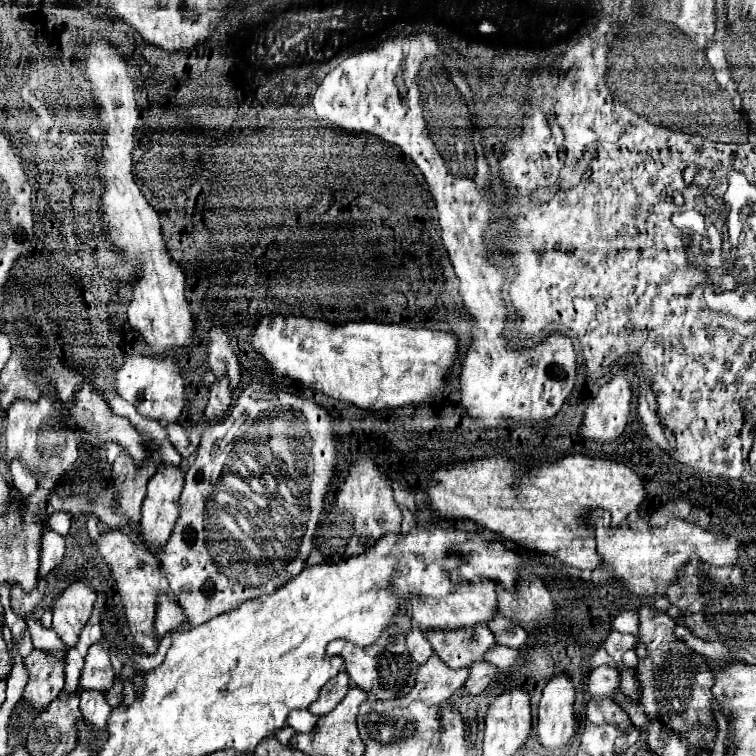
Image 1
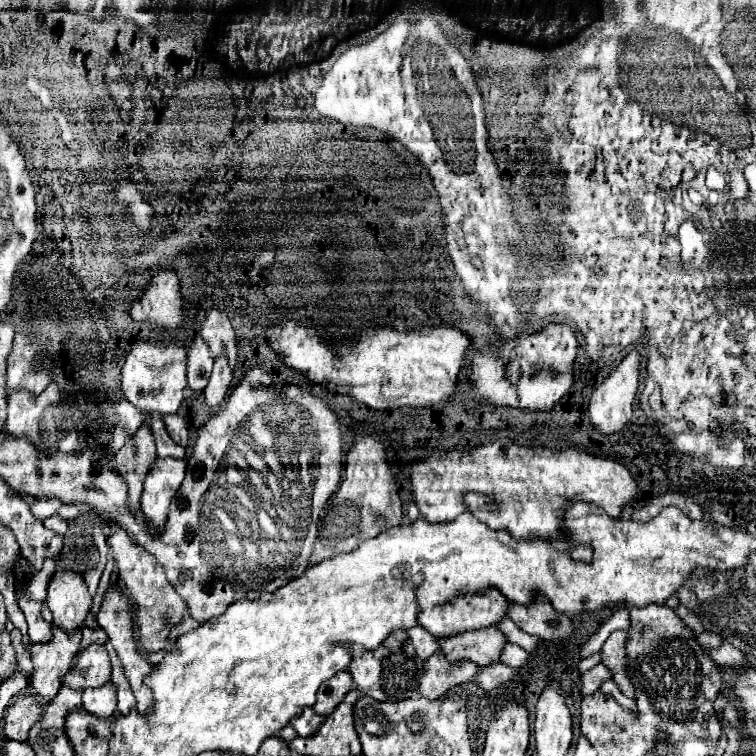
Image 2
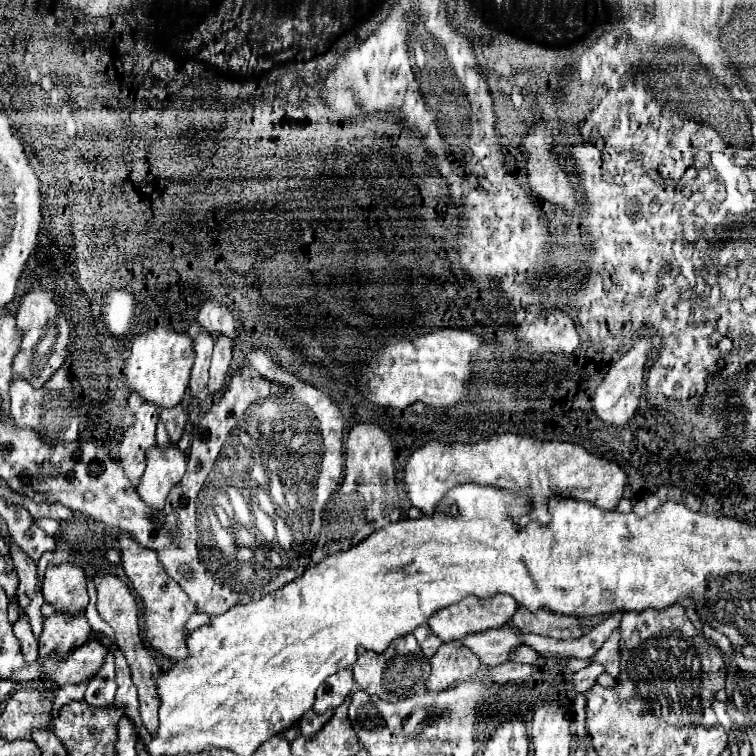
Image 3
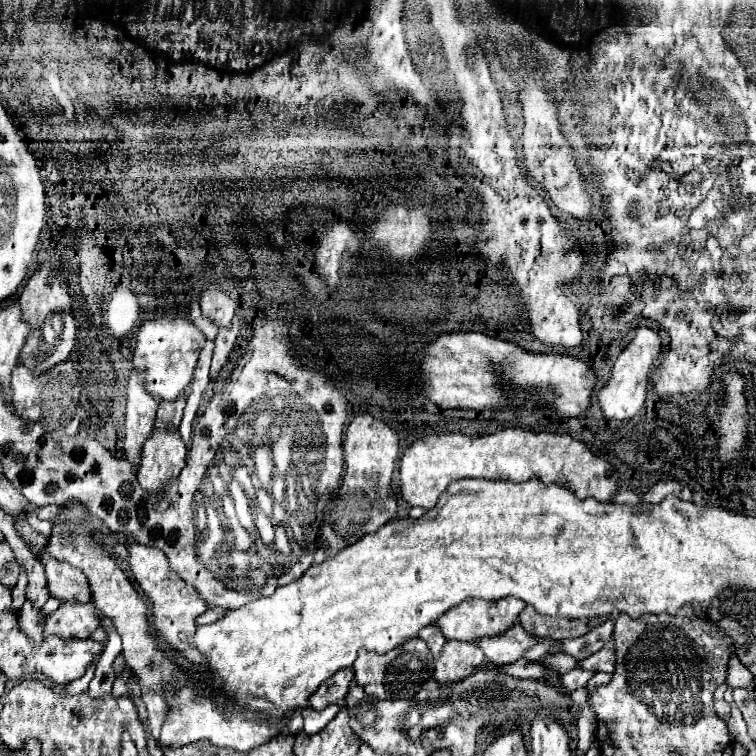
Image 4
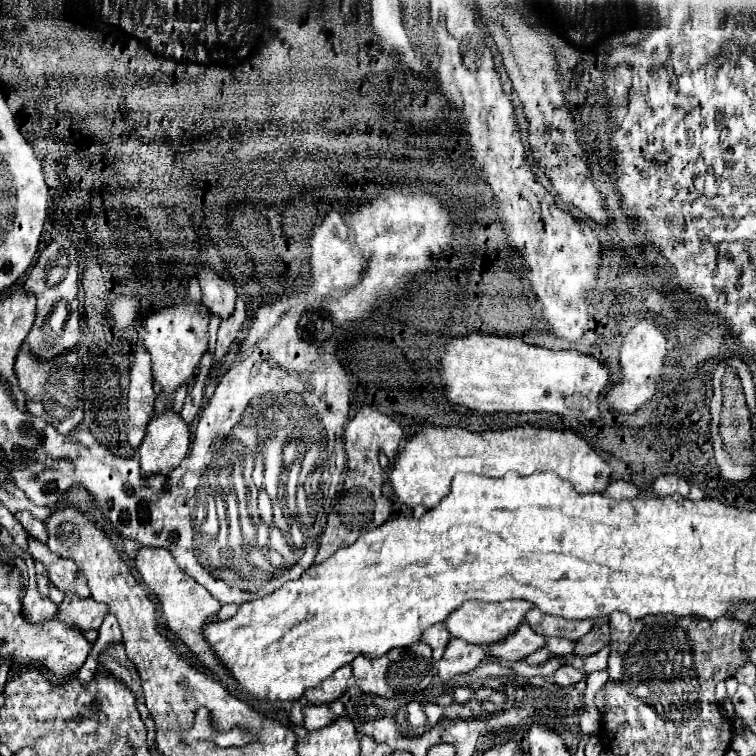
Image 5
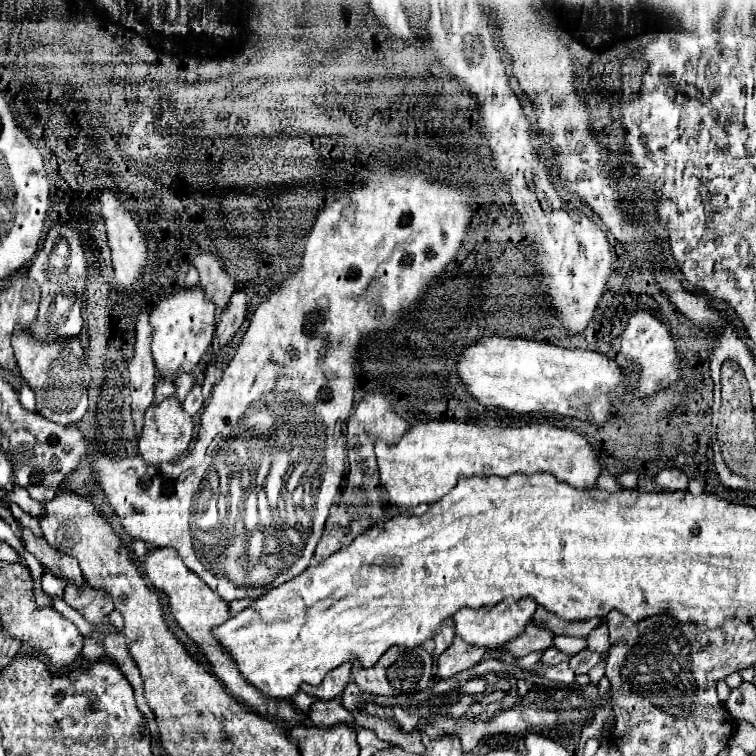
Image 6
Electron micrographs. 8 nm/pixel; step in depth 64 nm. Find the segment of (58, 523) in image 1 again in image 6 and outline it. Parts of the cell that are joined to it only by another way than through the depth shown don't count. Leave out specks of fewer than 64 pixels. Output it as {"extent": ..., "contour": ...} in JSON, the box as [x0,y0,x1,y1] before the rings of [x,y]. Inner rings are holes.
{"extent":[10,506,42,536],"contour":[[[10,506],[10,510],[14,512],[14,518],[24,526],[24,528],[28,528],[28,530],[32,530],[36,536],[42,536],[42,530],[40,530],[40,520],[38,518],[34,518],[34,516],[30,516],[30,514],[26,514],[26,512],[22,512],[20,508],[16,508],[16,506]]]}

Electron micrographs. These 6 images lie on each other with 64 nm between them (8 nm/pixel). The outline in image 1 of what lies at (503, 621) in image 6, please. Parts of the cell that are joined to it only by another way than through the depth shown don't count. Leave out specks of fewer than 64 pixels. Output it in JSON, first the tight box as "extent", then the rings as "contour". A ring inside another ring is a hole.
{"extent":[412,578,496,630],"contour":[[[456,578],[452,592],[436,602],[424,602],[420,598],[412,600],[412,618],[416,620],[416,624],[424,630],[424,628],[462,628],[468,624],[486,624],[492,616],[496,616],[496,590],[494,590],[494,582],[492,580],[464,580],[464,578]]]}

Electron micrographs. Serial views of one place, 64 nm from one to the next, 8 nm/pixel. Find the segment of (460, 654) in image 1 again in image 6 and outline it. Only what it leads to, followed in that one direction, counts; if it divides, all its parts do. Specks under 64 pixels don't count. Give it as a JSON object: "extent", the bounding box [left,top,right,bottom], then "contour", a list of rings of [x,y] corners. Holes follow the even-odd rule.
{"extent":[500,624,552,658],"contour":[[[526,624],[524,632],[520,636],[516,636],[514,640],[506,642],[500,650],[502,652],[510,652],[512,656],[516,658],[522,658],[530,652],[536,652],[536,650],[546,650],[550,648],[552,644],[552,632],[544,630],[544,628],[536,628],[534,624]]]}

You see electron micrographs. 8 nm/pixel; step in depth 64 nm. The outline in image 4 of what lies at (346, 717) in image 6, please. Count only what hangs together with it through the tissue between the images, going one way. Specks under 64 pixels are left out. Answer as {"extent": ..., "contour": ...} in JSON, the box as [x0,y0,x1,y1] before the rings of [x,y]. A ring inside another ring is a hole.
{"extent":[302,704,340,736],"contour":[[[336,704],[328,706],[320,712],[314,710],[314,708],[304,708],[304,712],[302,712],[302,716],[304,716],[304,734],[312,736],[312,734],[320,732],[338,712],[340,712],[340,706],[336,706]]]}

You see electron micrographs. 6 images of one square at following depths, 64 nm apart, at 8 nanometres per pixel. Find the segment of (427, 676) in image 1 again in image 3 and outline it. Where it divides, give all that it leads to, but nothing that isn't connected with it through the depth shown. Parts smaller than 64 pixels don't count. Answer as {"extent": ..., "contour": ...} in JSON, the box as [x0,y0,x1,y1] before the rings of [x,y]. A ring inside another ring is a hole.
{"extent":[426,642,480,690],"contour":[[[446,642],[438,648],[438,652],[430,658],[430,676],[426,680],[426,690],[446,690],[458,682],[470,680],[480,662],[472,652],[464,652],[464,648],[456,648],[454,642]]]}

